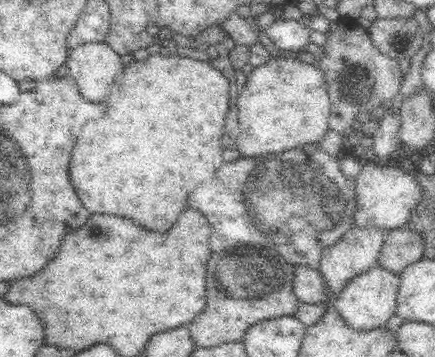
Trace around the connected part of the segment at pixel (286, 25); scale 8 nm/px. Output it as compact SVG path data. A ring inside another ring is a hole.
M281 17L265 32L279 49L296 52L311 43L313 31L313 27L308 21Z

